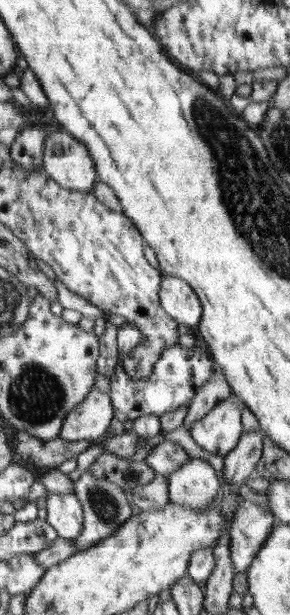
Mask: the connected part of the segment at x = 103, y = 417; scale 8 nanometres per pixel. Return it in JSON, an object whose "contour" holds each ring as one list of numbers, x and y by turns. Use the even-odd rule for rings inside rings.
{"contour":[[93,388,87,400,68,414,59,436,65,441,90,439,95,442,108,432,115,419,111,395]]}

